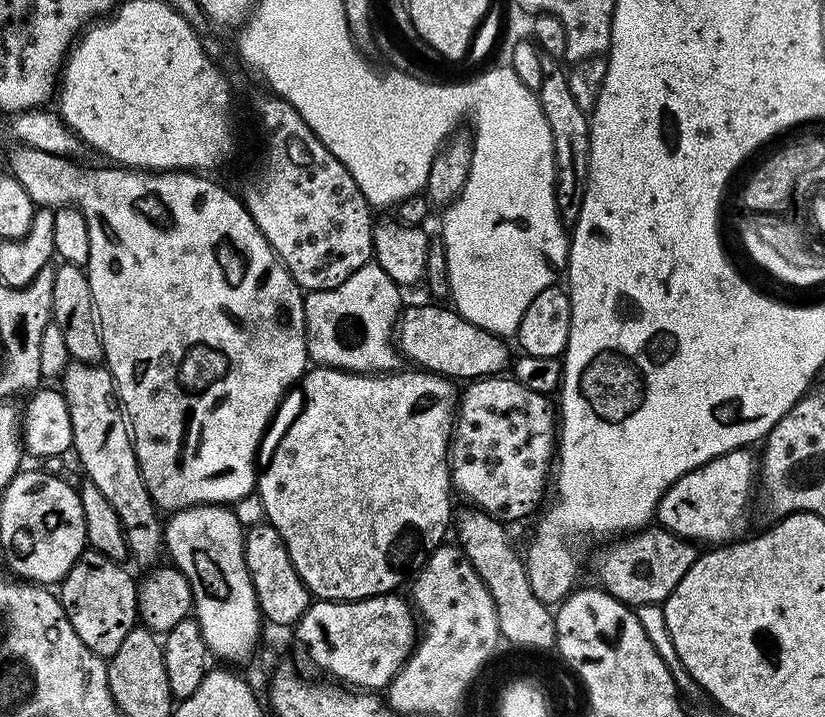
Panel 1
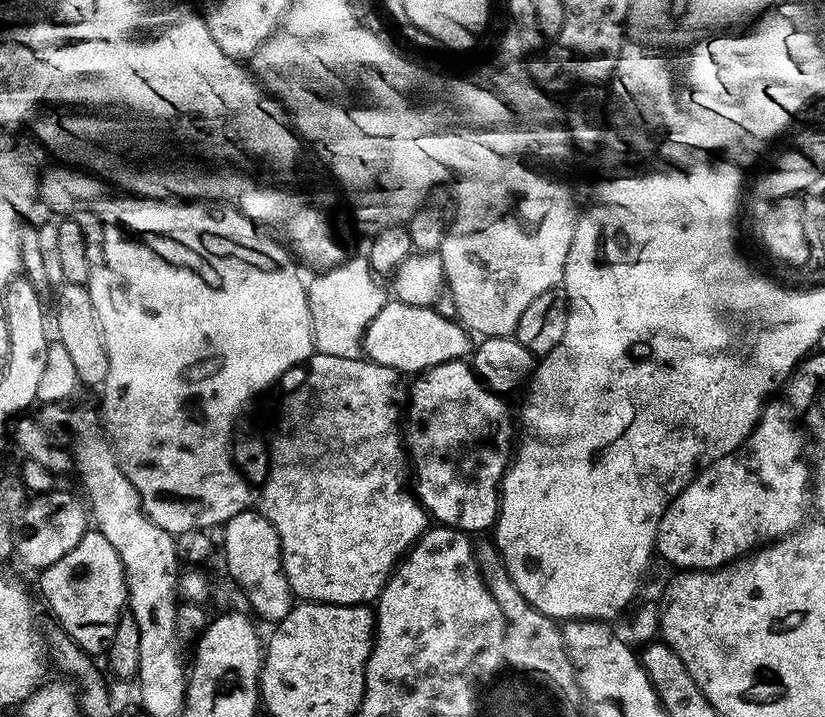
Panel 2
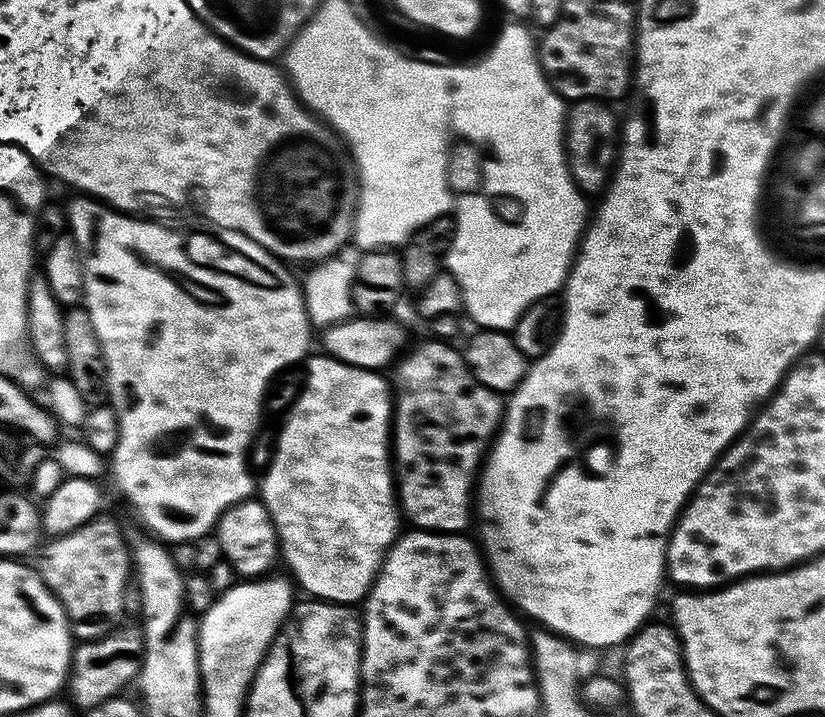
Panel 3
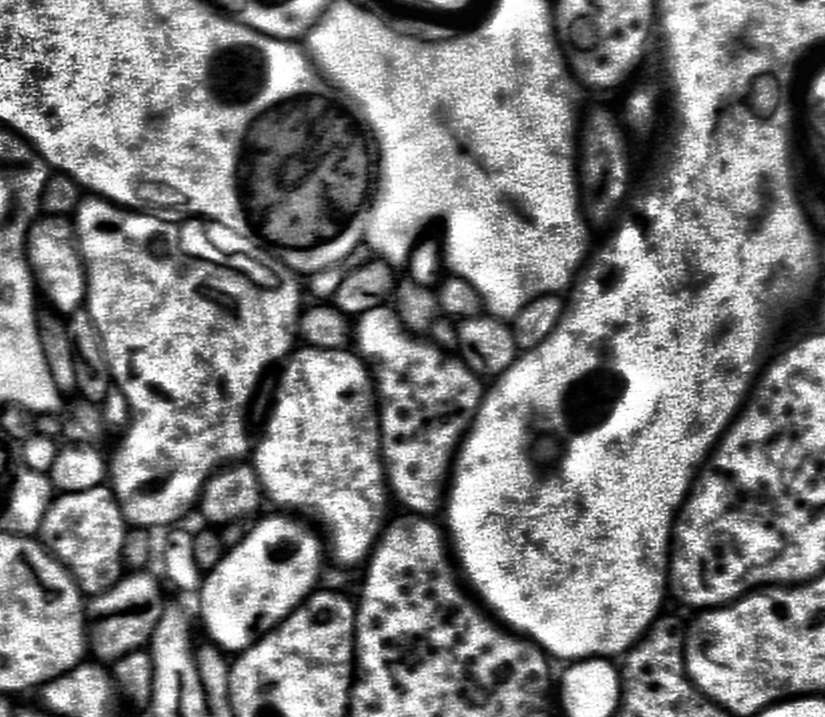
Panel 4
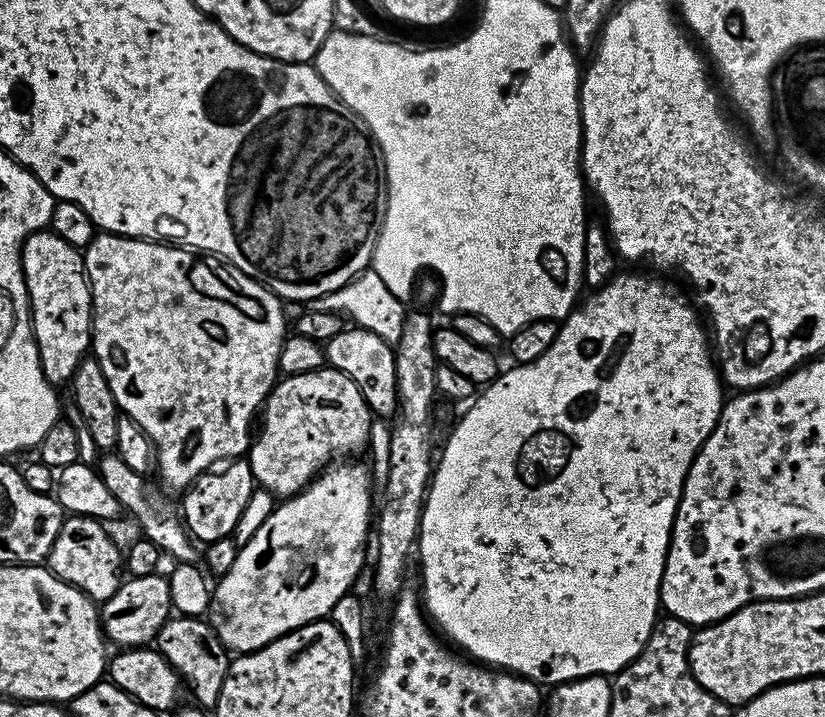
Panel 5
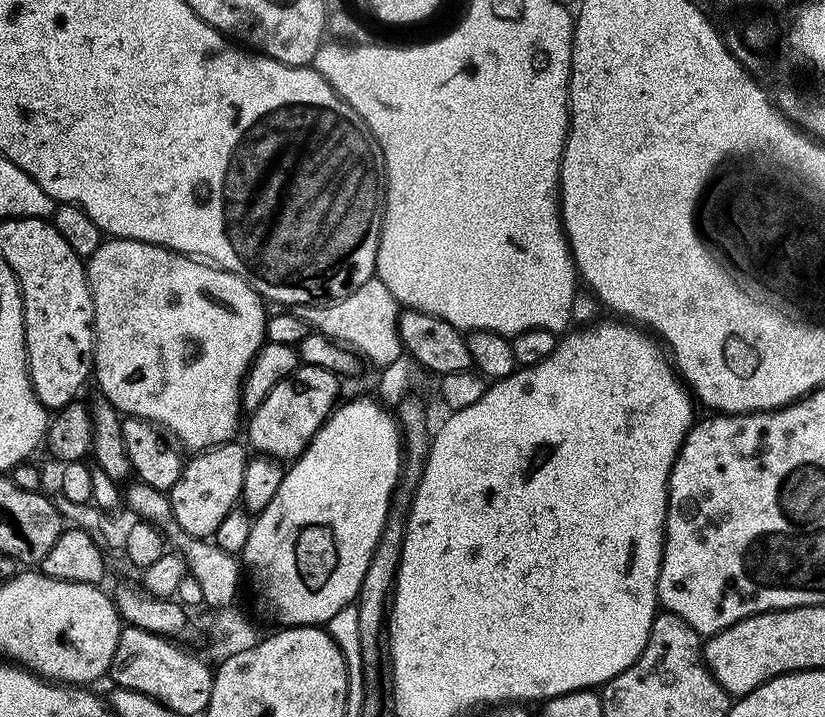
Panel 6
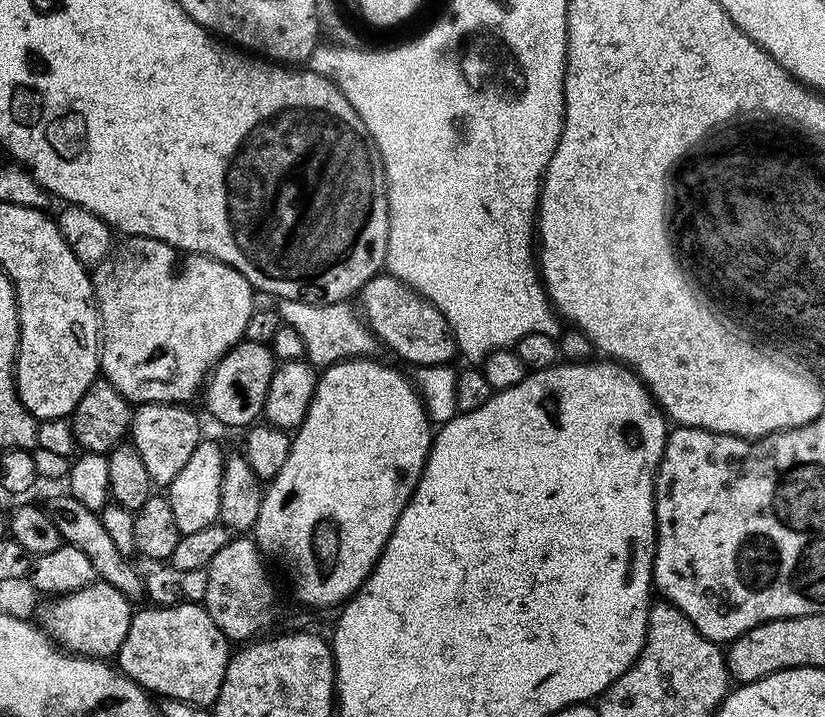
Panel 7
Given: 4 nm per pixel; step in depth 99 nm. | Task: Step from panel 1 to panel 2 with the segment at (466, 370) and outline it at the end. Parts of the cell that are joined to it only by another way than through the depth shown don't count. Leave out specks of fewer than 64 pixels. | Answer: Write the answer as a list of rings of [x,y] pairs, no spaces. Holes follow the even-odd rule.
[[[395,298],[389,299],[364,332],[362,350],[365,357],[404,376],[416,376],[434,366],[467,359],[472,350],[471,333],[459,321],[437,310],[431,306],[420,307]]]

